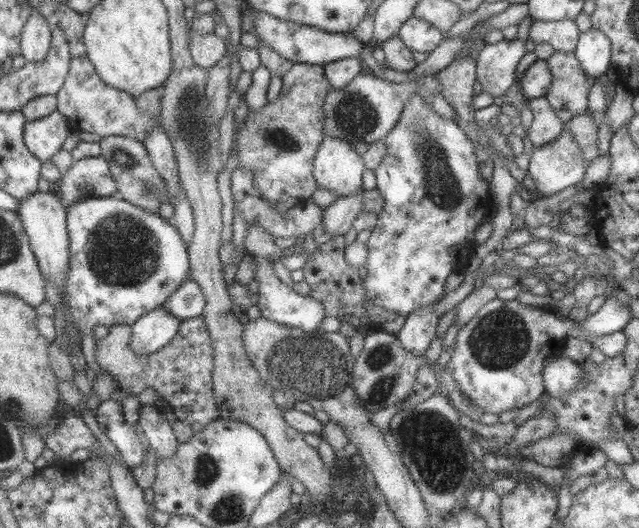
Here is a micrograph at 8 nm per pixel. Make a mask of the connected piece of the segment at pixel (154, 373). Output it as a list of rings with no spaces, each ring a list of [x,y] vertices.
[[[204,315],[182,320],[180,333],[173,341],[163,350],[149,355],[141,355],[134,350],[133,334],[132,326],[115,324],[109,327],[107,336],[97,340],[97,363],[101,369],[114,375],[126,393],[139,394],[151,387],[173,409],[177,419],[189,425],[198,422],[207,426],[221,418],[214,392],[216,349]]]

